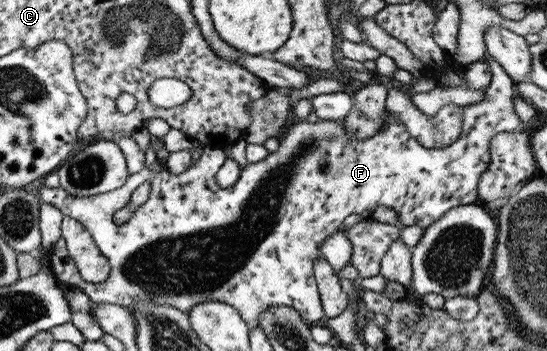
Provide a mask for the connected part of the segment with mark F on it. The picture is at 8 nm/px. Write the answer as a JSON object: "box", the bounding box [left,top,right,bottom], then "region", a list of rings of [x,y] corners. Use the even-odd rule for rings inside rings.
{"box":[36,53,521,325],"region":[[[484,53],[481,61],[491,71],[484,97],[478,103],[460,106],[460,135],[452,145],[442,149],[422,147],[410,138],[404,125],[393,116],[386,121],[385,128],[378,129],[368,139],[350,137],[342,127],[344,118],[336,121],[317,119],[314,123],[293,120],[280,135],[276,151],[256,163],[247,163],[230,188],[219,189],[215,184],[217,165],[225,159],[223,151],[206,147],[197,161],[178,175],[170,175],[165,169],[149,170],[143,167],[108,193],[71,197],[59,187],[40,187],[36,195],[39,203],[52,205],[63,217],[76,221],[106,258],[109,273],[98,283],[82,280],[61,238],[49,250],[49,267],[60,285],[80,289],[93,304],[108,303],[130,308],[140,301],[152,301],[156,305],[170,305],[187,314],[198,303],[220,301],[234,307],[240,319],[250,325],[257,325],[258,313],[266,306],[282,304],[296,310],[305,323],[314,324],[323,317],[323,311],[311,265],[321,258],[319,251],[322,241],[342,230],[342,221],[348,215],[372,211],[375,206],[381,205],[396,212],[402,227],[416,225],[423,230],[454,207],[478,203],[478,176],[490,162],[490,138],[498,132],[509,132],[521,126],[512,106],[514,94],[510,77],[488,54]],[[144,181],[150,183],[148,199],[126,219],[126,223],[116,225],[112,221],[114,213],[128,205],[132,191]]]}

